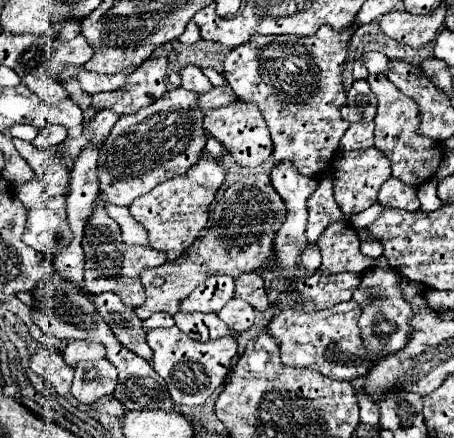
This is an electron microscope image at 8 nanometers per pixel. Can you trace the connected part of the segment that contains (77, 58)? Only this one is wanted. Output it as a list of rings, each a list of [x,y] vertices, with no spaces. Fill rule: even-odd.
[[[78,35],[72,41],[64,43],[62,47],[56,47],[56,53],[50,61],[50,73],[56,77],[64,65],[84,65],[86,61],[92,59],[92,53],[94,51],[84,39],[84,35]]]

